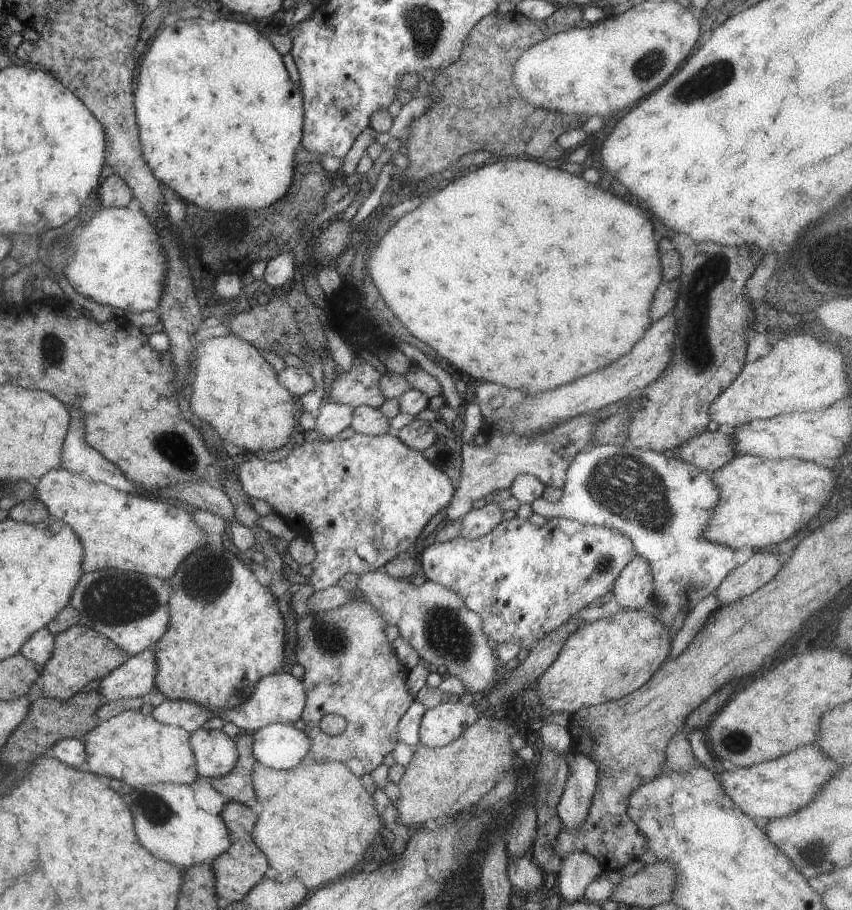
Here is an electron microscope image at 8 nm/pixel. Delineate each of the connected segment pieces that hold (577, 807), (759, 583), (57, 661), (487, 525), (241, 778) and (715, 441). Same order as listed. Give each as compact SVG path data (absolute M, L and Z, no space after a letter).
M569 750L566 756L568 775L564 789L556 804L563 831L575 831L586 819L596 787L597 766L583 753Z
M773 549L755 550L746 562L723 577L715 590L717 604L726 605L756 591L777 574L782 564Z
M79 624L70 626L54 636L54 649L50 659L42 666L40 675L24 694L31 703L35 699L70 699L92 680L107 676L114 668L121 666L130 656L112 640Z
M499 498L487 501L478 509L471 509L465 516L462 516L460 534L466 539L476 539L491 532L502 520L503 511L499 507Z
M241 732L235 738L238 759L233 768L218 779L209 779L213 788L227 800L235 801L256 810L256 796L252 787L251 771L256 763L252 753L253 737Z
M703 431L691 437L674 452L681 460L694 464L703 471L713 472L737 456L731 435L719 431Z

